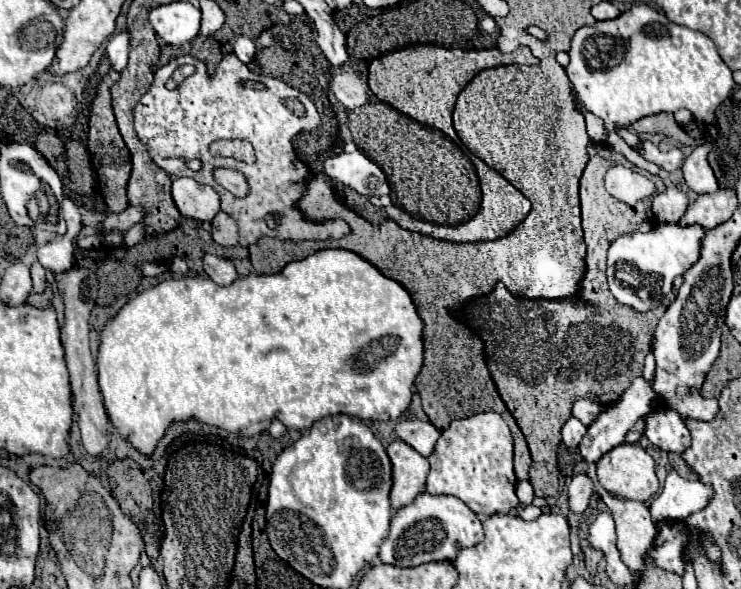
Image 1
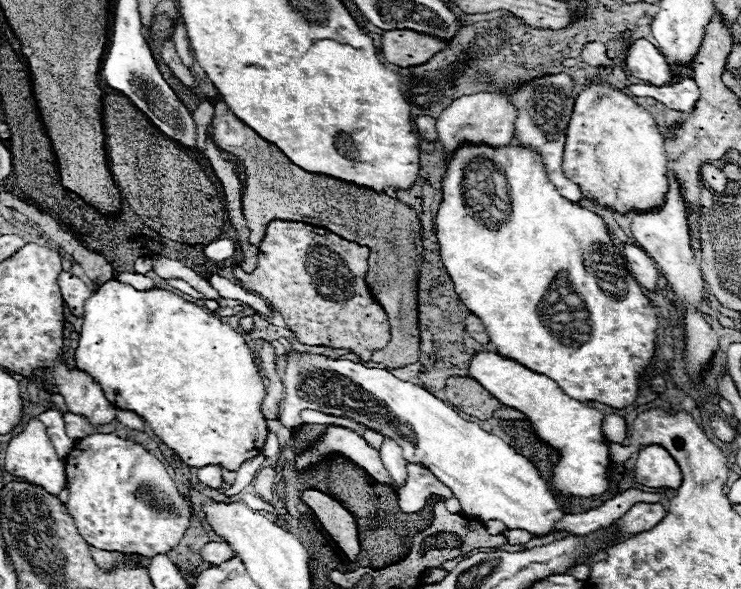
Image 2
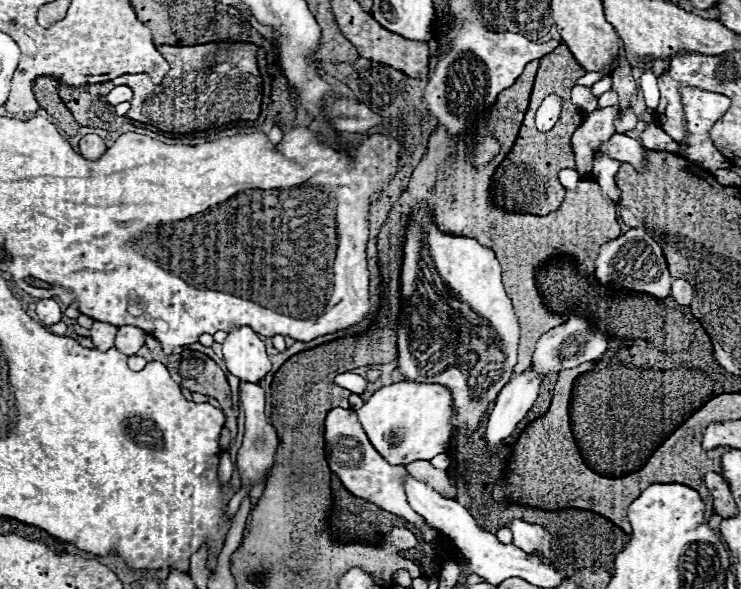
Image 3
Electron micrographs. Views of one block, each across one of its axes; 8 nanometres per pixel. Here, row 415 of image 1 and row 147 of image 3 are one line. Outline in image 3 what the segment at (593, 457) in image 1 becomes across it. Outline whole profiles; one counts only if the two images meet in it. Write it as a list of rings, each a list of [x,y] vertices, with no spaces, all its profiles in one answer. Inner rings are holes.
[[[614,134],[606,144],[602,144],[602,148],[598,150],[598,154],[610,156],[618,162],[628,162],[634,166],[634,170],[644,170],[644,152],[646,148],[642,146],[640,140],[634,140],[626,134]]]

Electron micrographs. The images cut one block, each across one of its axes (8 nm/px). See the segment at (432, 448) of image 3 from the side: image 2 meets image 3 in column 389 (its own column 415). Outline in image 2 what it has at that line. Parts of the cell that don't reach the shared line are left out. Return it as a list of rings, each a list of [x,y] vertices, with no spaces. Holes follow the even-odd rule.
[[[280,338],[278,341],[286,348],[288,356],[286,370],[282,376],[286,396],[280,404],[278,422],[286,426],[288,430],[296,430],[298,414],[306,408],[318,410],[324,414],[332,414],[332,416],[350,416],[356,422],[372,430],[378,430],[384,436],[394,438],[400,444],[404,458],[408,462],[420,462],[426,468],[430,468],[432,474],[452,490],[454,498],[460,500],[464,514],[470,518],[476,518],[480,522],[500,520],[510,530],[526,530],[538,538],[546,538],[554,530],[554,526],[564,518],[560,500],[552,494],[548,482],[540,476],[538,468],[528,458],[518,454],[512,446],[508,446],[496,434],[490,434],[482,430],[478,424],[460,418],[456,410],[446,406],[442,400],[438,400],[428,390],[412,382],[402,382],[394,378],[388,370],[382,370],[382,368],[368,368],[362,362],[328,360],[323,355],[299,353],[290,346],[286,339]],[[402,424],[410,430],[410,436],[402,436],[402,430],[398,430],[398,426]]]

